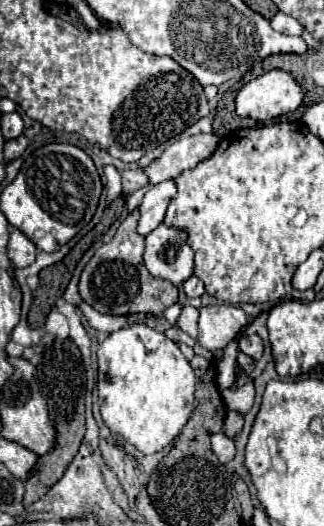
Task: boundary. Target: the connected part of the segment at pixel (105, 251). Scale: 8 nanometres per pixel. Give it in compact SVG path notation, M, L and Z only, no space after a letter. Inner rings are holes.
M134 210L116 230L114 238L108 244L102 244L92 260L86 264L80 276L80 296L100 314L130 314L130 312L150 312L162 314L166 306L172 306L178 300L178 290L172 282L156 280L148 274L142 252L144 238L136 232L138 210Z

